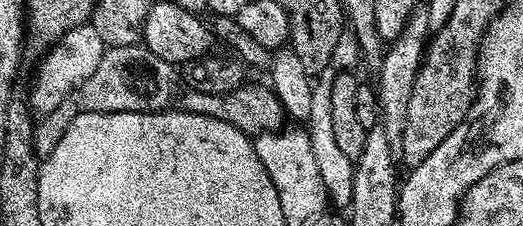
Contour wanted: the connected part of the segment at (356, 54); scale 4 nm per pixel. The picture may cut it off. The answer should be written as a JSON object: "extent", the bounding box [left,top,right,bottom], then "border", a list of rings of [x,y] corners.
{"extent":[306,33,361,210],"border":[[[343,33],[342,38],[336,44],[335,51],[330,57],[330,66],[319,74],[311,89],[312,105],[309,116],[306,119],[306,131],[309,140],[312,142],[312,153],[315,154],[316,164],[319,165],[321,180],[324,182],[327,192],[327,199],[333,207],[340,210],[349,207],[351,202],[354,162],[353,159],[345,156],[344,152],[337,147],[336,136],[333,135],[332,80],[339,73],[355,69],[356,67],[354,66],[357,64],[358,58],[360,59],[361,54],[358,39],[355,38],[353,33]]]}

